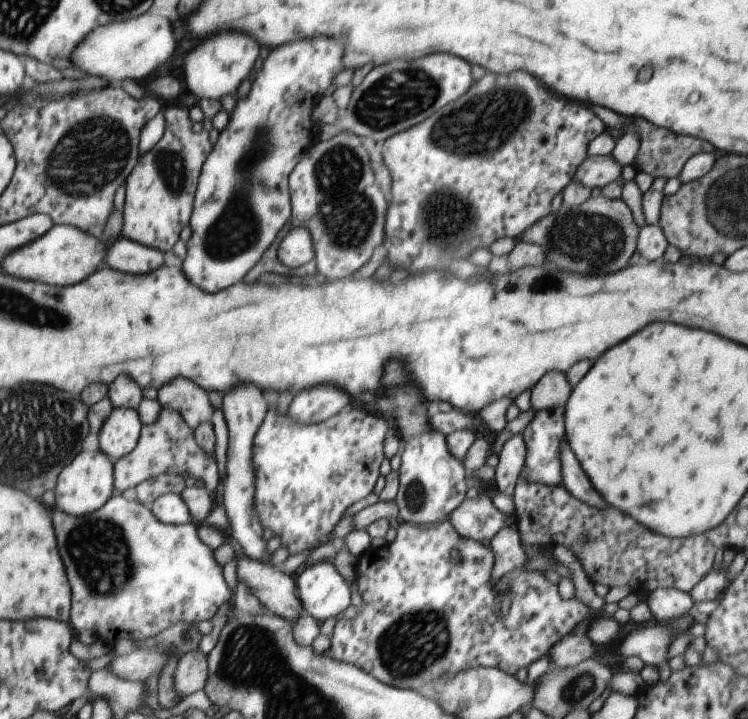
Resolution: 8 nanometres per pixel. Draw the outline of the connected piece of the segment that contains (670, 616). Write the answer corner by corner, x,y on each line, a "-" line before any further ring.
657,588
646,595
645,601
657,623
669,622
693,611
695,603
689,593
675,588

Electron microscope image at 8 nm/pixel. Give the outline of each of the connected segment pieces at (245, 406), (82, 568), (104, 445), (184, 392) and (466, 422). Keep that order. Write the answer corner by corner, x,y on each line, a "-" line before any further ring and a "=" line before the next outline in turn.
237,386
237,390
233,390
233,394
223,394
220,409
228,432
225,470
223,470
225,472
223,496
219,499
227,516
227,537
233,538
239,544
247,558
266,562
271,558
271,554
265,550
267,543
261,536
263,528
253,510
255,470
253,470
252,463
252,445
257,429
260,428
265,412
267,412
267,402
255,386
=
114,496
96,512
85,516
75,516
69,514
59,508
53,510
53,518
57,518
57,534
61,534
61,556
65,558
65,564
69,566
69,580
72,583
72,620
71,625
76,632
90,630
95,636
107,638
107,636
117,636
117,634
131,634
134,640
145,642
149,638
153,638
161,630
175,624
175,622
185,621
191,624
196,624
200,620
209,620
221,604
231,602
233,595
231,590
227,588
223,574
221,573
222,566
219,566
213,560
213,551
209,550
199,538
197,538
197,525
185,523
181,525
168,525
159,522
150,507
145,506
137,500
127,500
125,496
=
113,408
111,416
101,428
99,448
116,463
136,449
143,430
144,422
138,410
=
183,378
181,382
169,382
169,386
163,386
156,392
156,399
162,408
169,408
180,414
192,428
211,420
213,410
207,394
199,386
193,386
193,382
187,382
=
431,402
429,408
425,410
425,416
429,418
429,422
427,422
429,430
431,430
431,432
437,432
437,430
439,430
439,434
443,434
443,436
447,436
447,434
451,434
456,430
461,430
461,428
473,431
484,426
481,420
479,420
479,424
475,424
475,420
473,420
471,416
465,416
465,414
461,414
459,410
439,412
437,404
433,404
433,402

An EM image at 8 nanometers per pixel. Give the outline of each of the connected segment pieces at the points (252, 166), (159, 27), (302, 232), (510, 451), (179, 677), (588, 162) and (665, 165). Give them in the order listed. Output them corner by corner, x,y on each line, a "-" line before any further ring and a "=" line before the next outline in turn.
327,36
271,48
249,92
236,100
205,170
200,170
197,214
187,227
183,264
197,286
217,292
239,282
287,222
287,176
311,146
309,112
343,68
341,58
343,46
=
143,14
135,20
99,26
75,48
73,56
68,60
81,72
105,78
114,85
125,78
141,80
151,76
153,70
171,62
175,46
177,44
175,44
169,20
163,16
=
291,228
279,242
276,249
276,258
287,268
297,268
313,258
311,235
305,228
=
513,434
511,438
505,441
497,456
498,463
494,468
495,486
497,487
498,492
501,492
501,494
511,495
516,480
520,476
521,468
523,468
523,462
525,462
525,444
523,444
521,434
=
199,649
190,650
183,654
177,661
177,668
173,670
173,688
182,698
188,694
193,694
203,688
208,667
206,666
206,656
=
611,154
605,156
589,156
577,167
576,173
572,176
579,184
593,187
602,187
619,178
621,166
611,158
=
633,116
633,128
635,128
635,134
639,138
639,148
637,149
637,154
635,154
632,166
637,171
646,172
653,179
664,178
667,180
671,177
677,177
680,170
688,162
689,157
693,157
696,153
715,152
715,149
707,141
678,135
674,131
653,126
652,123
635,116

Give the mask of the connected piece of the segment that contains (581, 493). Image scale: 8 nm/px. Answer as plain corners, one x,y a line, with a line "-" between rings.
564,437
559,446
559,458
561,461
561,482
573,498
580,499
583,504
601,510
605,503
601,495
591,486
591,482
585,472
581,470
575,454
571,452
567,439

